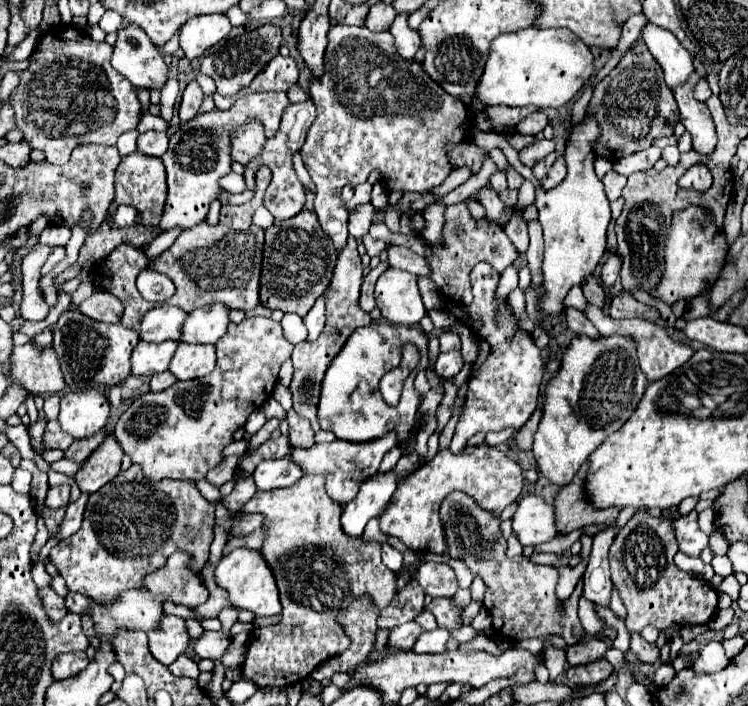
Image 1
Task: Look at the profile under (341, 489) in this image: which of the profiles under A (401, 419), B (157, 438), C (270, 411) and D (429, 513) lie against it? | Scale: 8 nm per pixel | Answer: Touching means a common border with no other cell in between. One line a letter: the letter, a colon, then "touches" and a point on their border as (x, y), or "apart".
A: touches (370, 439)
B: apart
C: apart
D: apart

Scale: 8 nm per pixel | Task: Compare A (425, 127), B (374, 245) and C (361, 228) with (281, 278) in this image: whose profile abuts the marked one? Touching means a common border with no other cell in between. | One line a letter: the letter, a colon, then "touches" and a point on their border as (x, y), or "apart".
A: touches (325, 231)
B: apart
C: apart

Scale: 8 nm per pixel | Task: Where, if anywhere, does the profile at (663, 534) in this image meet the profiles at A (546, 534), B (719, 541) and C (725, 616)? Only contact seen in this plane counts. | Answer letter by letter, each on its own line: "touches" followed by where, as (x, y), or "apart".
A: apart
B: apart
C: touches (711, 617)

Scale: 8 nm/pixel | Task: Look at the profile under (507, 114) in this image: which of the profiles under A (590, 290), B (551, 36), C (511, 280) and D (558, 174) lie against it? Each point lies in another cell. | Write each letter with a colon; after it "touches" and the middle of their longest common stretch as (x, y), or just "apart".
A: apart
B: touches (508, 106)
C: apart
D: apart

